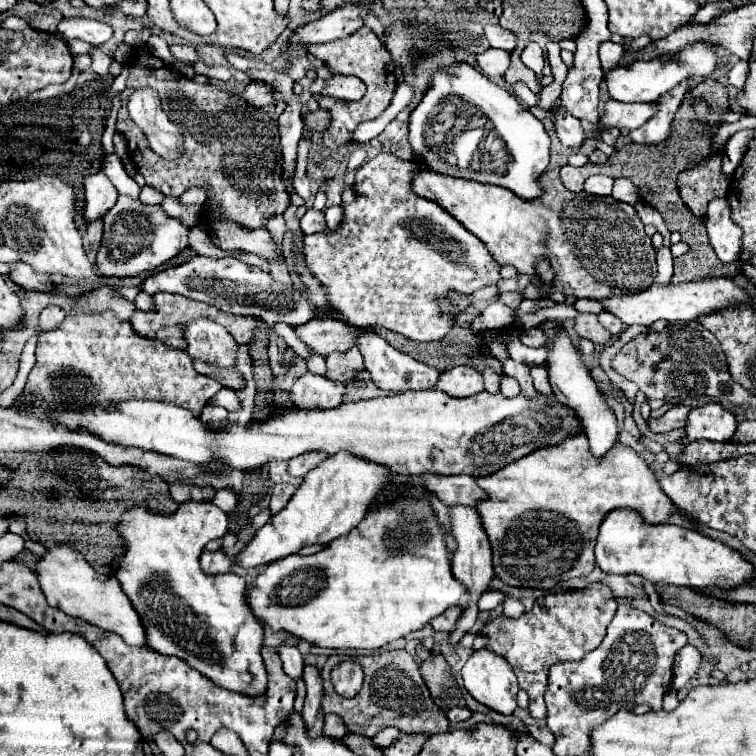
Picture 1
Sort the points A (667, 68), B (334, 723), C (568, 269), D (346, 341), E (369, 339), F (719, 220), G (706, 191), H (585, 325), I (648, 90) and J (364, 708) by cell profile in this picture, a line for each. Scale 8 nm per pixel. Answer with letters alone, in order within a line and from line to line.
A I
B
C
D
E
F
G
H
J

